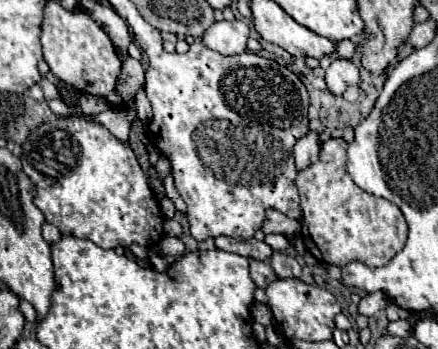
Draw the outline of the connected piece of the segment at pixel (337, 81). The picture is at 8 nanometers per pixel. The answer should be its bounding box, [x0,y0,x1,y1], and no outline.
[326,58,360,96]

